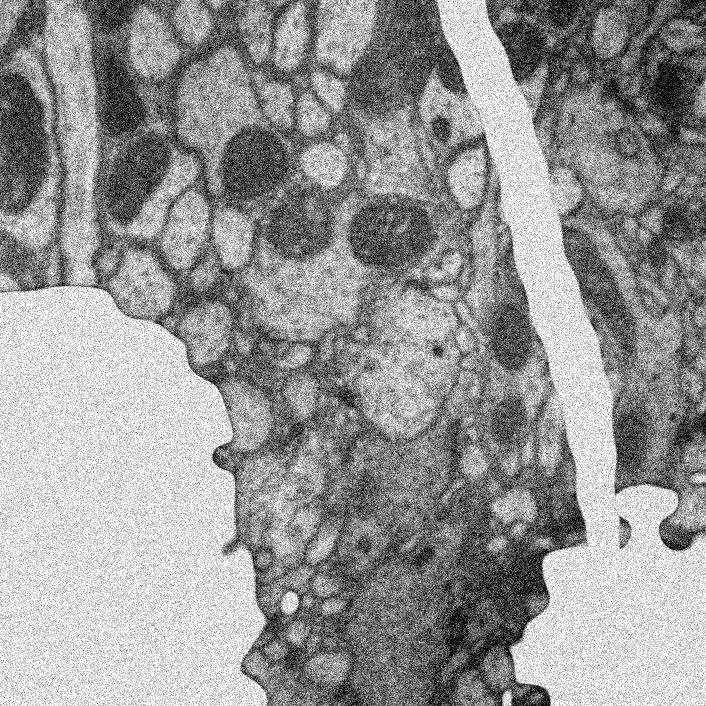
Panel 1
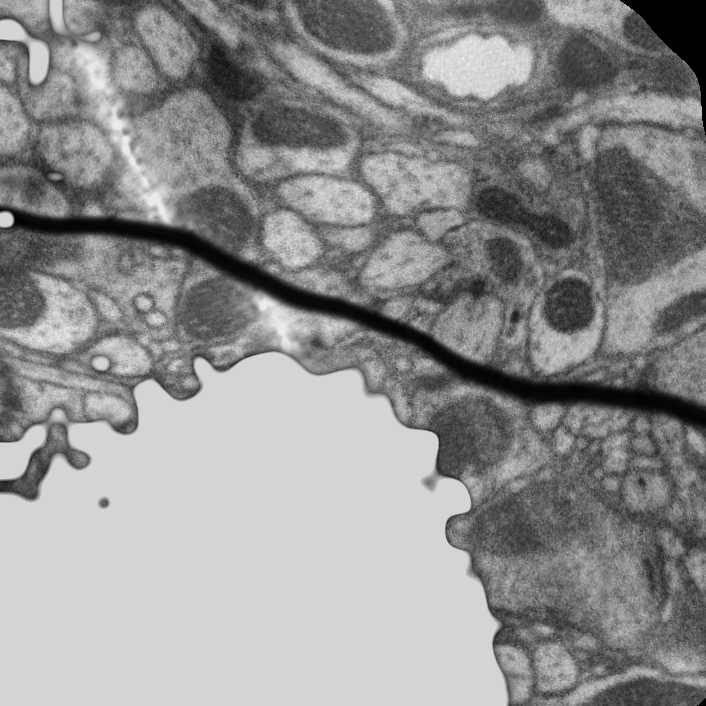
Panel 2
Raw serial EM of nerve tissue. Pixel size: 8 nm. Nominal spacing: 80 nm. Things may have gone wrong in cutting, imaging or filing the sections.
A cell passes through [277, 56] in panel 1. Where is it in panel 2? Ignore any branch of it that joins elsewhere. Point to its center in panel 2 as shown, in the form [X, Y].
[74, 152]

